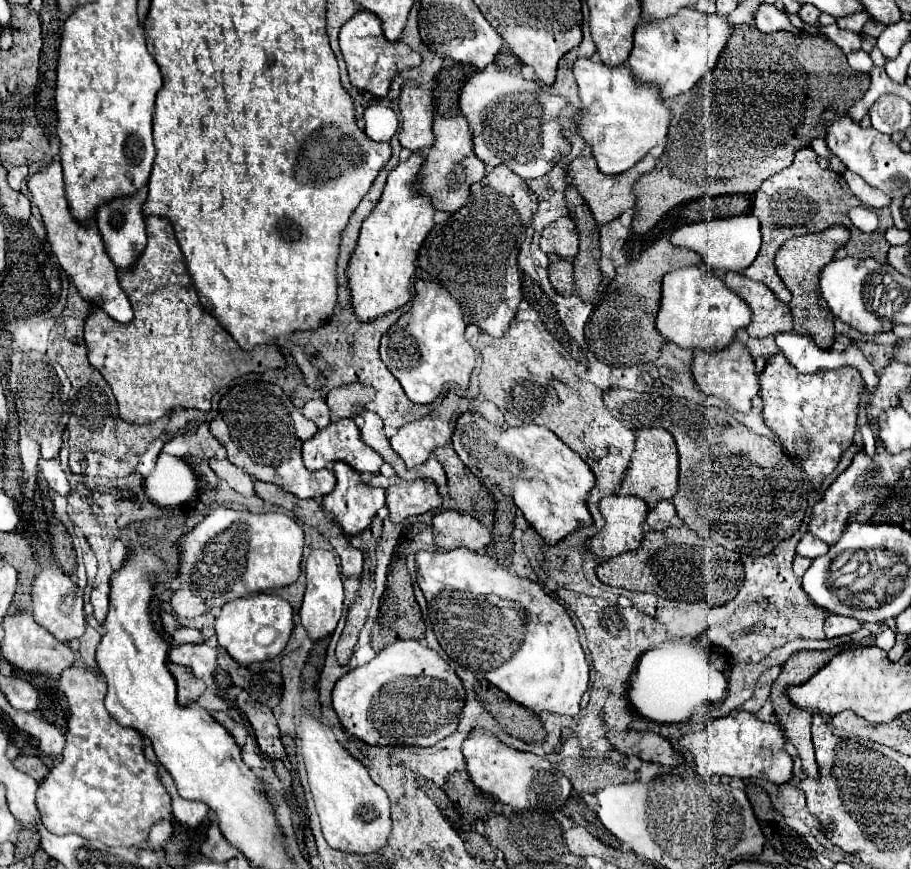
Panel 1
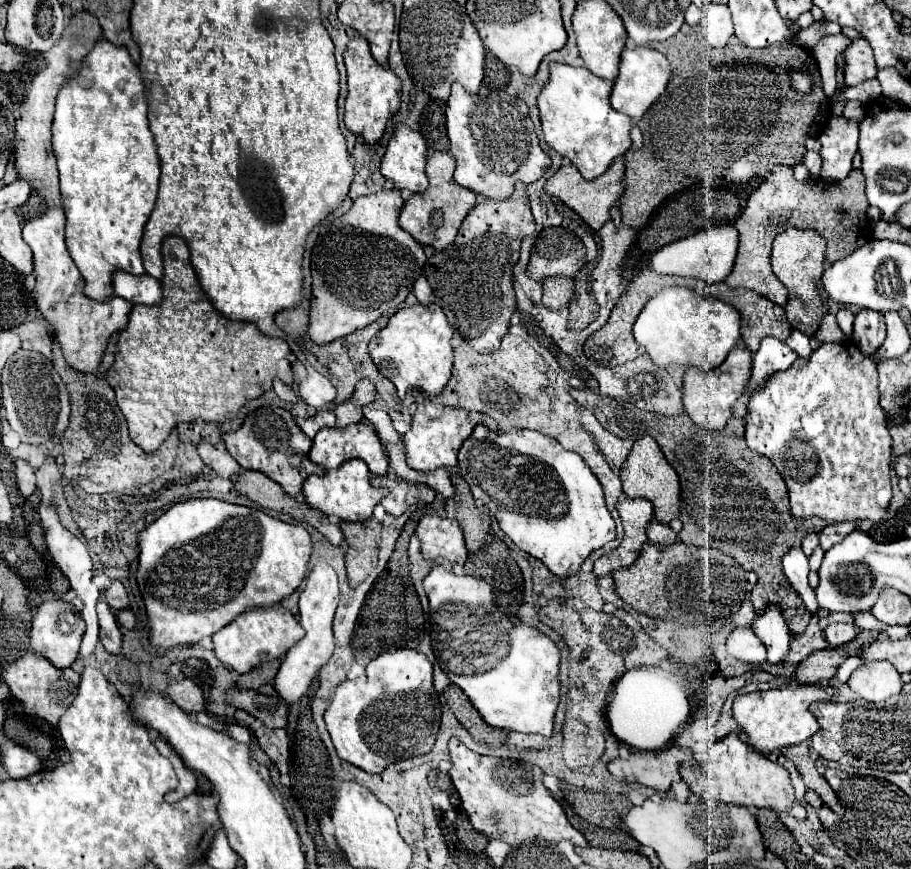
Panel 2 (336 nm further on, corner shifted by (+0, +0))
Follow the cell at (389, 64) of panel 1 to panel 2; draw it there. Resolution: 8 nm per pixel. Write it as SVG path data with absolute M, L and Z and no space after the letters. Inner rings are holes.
M355 36L345 54L345 66L347 66L347 78L349 78L349 96L345 102L345 126L355 136L361 136L369 146L375 146L387 128L389 118L399 110L399 96L401 96L401 80L389 70L379 66L371 52L365 38Z

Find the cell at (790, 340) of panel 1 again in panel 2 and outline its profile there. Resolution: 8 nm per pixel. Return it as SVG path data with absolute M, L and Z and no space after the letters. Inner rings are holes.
M793 330L787 338L787 346L795 351L795 354L801 358L809 359L813 349L811 346L811 337L805 335L799 330Z

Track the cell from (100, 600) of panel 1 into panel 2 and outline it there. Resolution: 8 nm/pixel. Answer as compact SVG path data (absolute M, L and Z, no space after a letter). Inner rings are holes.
M101 600L97 604L97 614L99 614L99 640L101 644L105 646L107 652L111 654L121 654L121 630L119 630L119 624L113 616L113 610Z

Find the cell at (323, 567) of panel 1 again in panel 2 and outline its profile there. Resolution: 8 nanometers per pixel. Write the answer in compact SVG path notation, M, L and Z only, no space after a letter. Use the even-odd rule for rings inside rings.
M319 562L319 564L313 566L311 574L307 576L305 590L301 592L301 598L299 598L299 610L301 610L299 612L299 620L301 620L301 626L305 628L305 638L301 642L297 642L295 648L291 648L287 652L287 656L283 658L283 662L279 666L275 682L273 682L273 686L277 688L277 694L287 704L293 704L301 696L305 696L305 692L307 692L311 680L315 678L315 674L331 658L333 648L335 648L335 640L333 640L333 616L335 616L337 604L339 604L337 574L335 574L335 570L327 562Z

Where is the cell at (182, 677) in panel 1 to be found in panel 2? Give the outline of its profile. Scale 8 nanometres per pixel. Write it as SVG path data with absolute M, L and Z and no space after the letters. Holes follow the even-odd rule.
M181 678L181 680L175 680L173 684L169 684L167 696L185 712L201 712L203 710L203 694L187 678Z

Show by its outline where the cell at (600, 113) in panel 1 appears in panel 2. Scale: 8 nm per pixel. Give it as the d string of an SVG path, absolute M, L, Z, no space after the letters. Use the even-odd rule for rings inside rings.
M553 62L549 64L549 80L537 98L545 142L563 158L569 158L585 180L601 176L617 156L631 148L629 130L633 122L627 114L611 108L611 88L611 80L597 78L587 68Z

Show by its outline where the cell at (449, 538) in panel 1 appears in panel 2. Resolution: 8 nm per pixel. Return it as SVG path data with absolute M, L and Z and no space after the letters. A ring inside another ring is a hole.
M427 514L419 520L415 536L421 542L425 560L449 560L451 564L465 564L467 548L457 520Z

